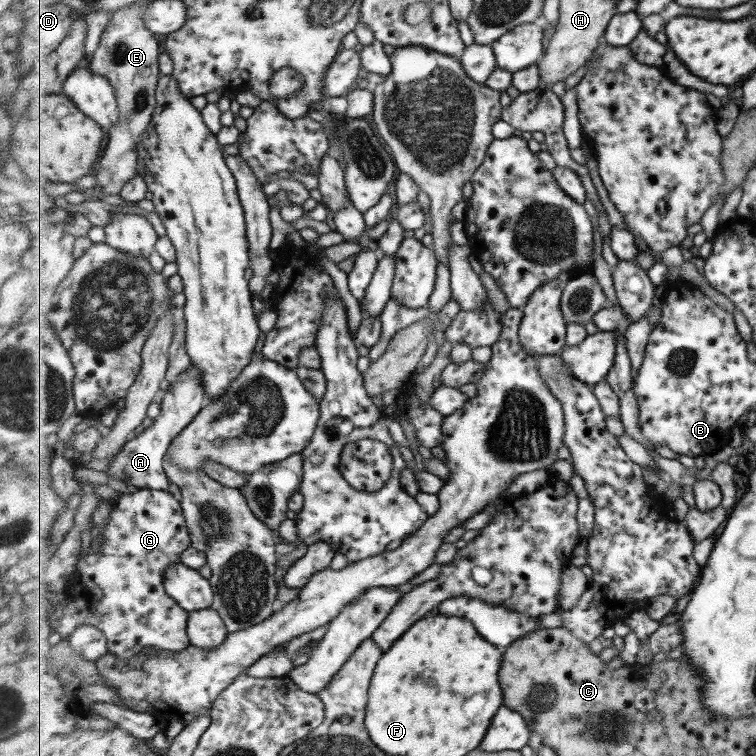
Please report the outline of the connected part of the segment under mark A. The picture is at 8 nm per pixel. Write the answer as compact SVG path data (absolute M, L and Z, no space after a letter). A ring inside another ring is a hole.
M195 364L191 365L173 384L163 385L162 395L160 395L160 415L153 420L153 423L145 429L141 434L131 438L130 442L124 449L114 457L110 462L107 474L117 480L124 481L127 485L131 484L139 489L151 490L169 490L170 478L164 469L164 458L170 448L173 440L185 428L188 427L195 417L204 409L207 401L205 385L202 382L202 374L204 372Z

